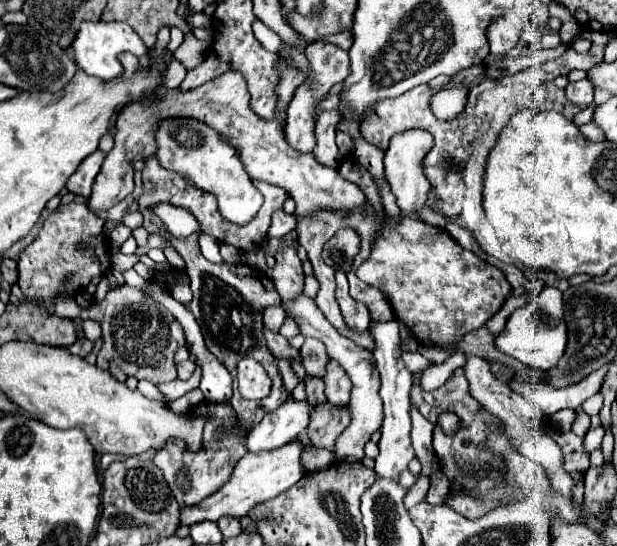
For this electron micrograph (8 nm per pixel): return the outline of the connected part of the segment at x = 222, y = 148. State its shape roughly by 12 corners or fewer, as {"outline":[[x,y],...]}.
{"outline":[[194,119],[160,123],[160,165],[246,225],[264,201],[236,149]]}

